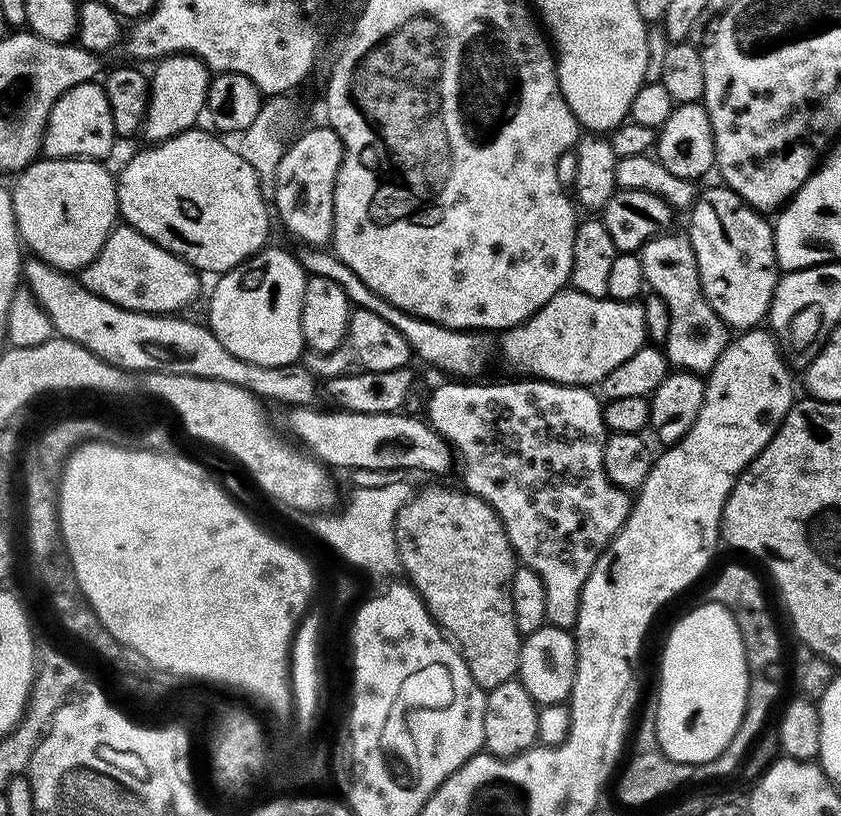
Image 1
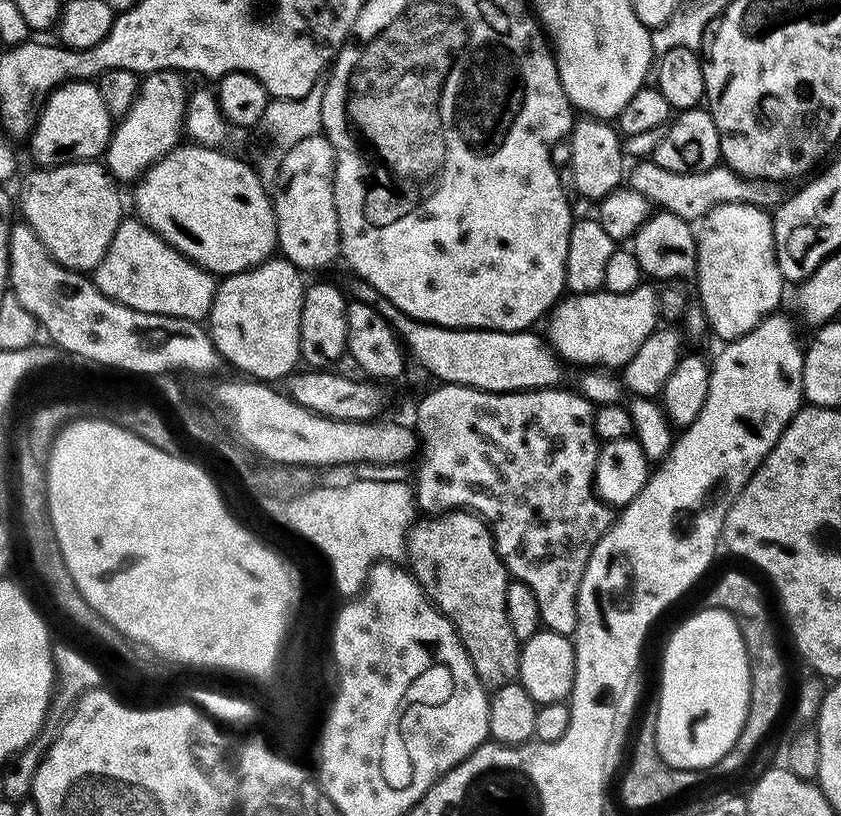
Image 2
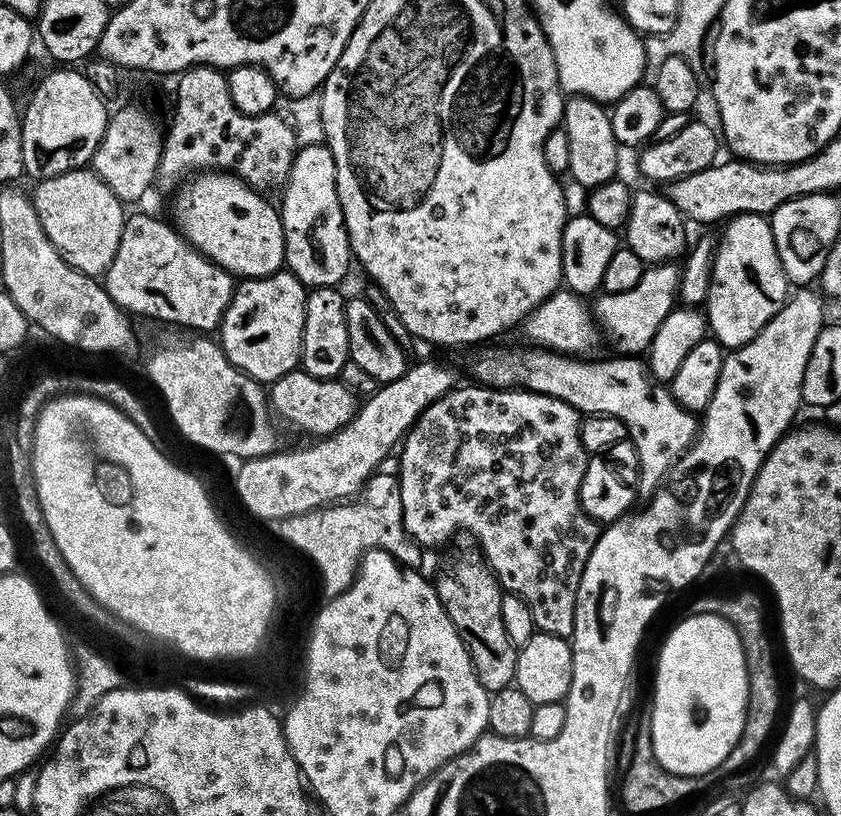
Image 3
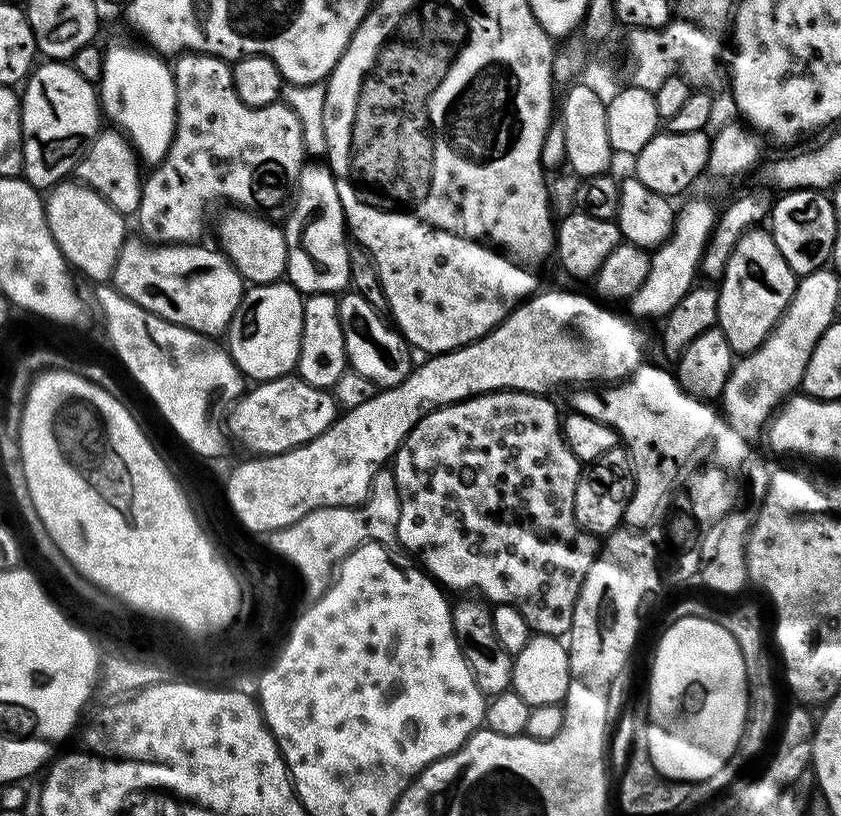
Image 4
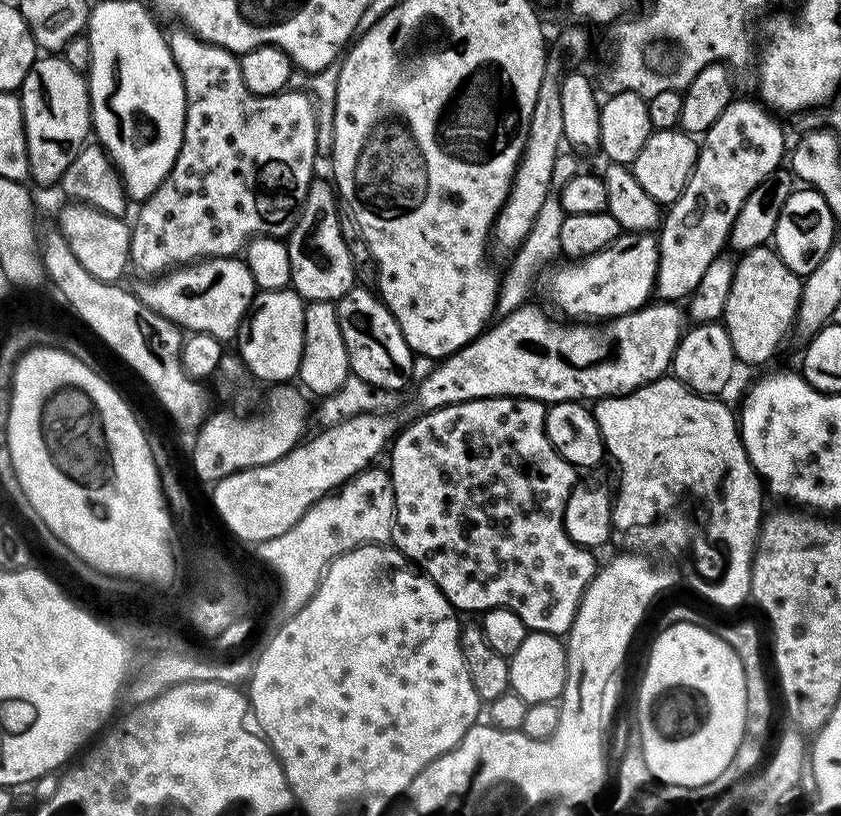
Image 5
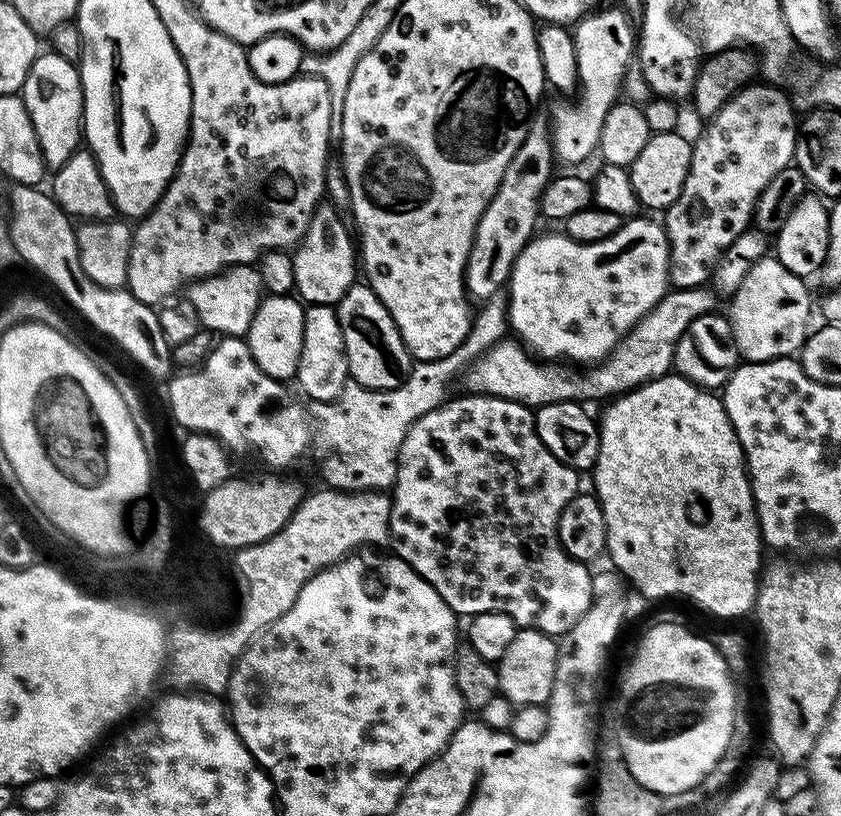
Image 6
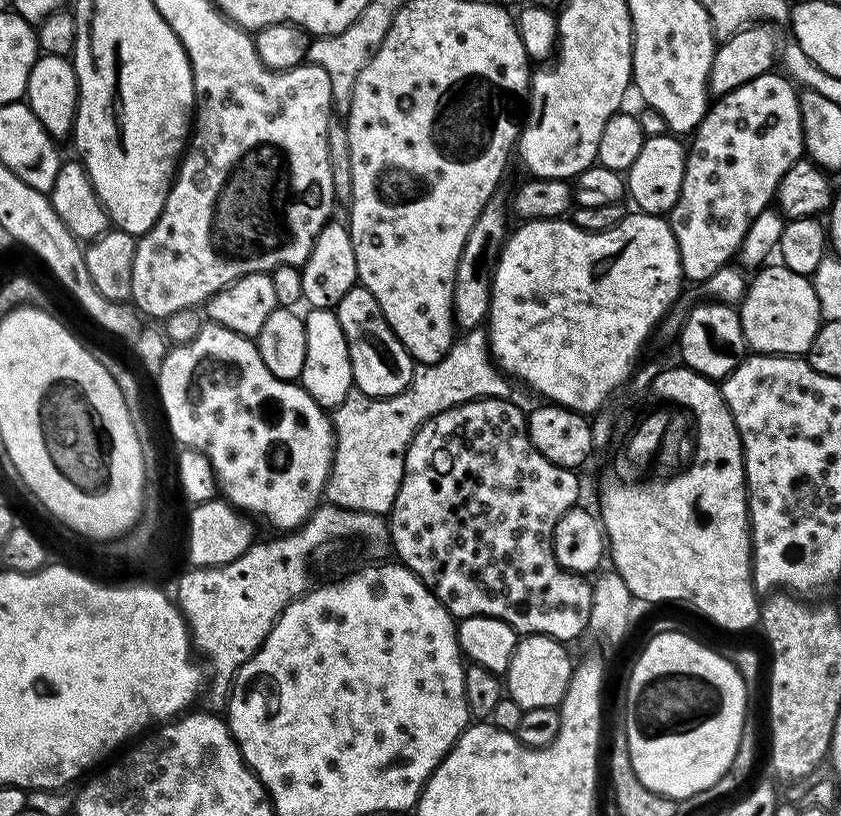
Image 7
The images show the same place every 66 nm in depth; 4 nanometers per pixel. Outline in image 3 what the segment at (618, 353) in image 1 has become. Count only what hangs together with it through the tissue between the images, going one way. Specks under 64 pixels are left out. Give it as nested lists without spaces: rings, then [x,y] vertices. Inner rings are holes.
[[[675,263],[654,264],[645,267],[638,286],[625,292],[604,292],[597,295],[594,319],[599,331],[612,339],[620,354],[640,354],[649,347],[658,326],[677,307],[681,269]]]

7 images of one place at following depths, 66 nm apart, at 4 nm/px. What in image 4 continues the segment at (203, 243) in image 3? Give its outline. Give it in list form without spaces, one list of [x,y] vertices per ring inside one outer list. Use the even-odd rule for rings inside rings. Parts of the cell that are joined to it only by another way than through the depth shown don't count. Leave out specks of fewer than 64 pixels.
[[[232,206],[220,216],[216,232],[220,235],[219,247],[230,263],[239,270],[249,285],[275,284],[288,271],[288,251],[283,227],[263,220],[263,215],[239,206]]]

